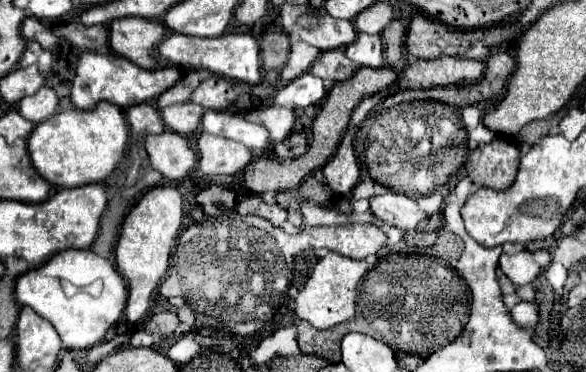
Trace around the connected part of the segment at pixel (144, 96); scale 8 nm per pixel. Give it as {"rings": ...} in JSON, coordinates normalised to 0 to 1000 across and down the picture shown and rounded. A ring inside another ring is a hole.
{"rings":[[[145,140],[135,151],[131,167],[131,194],[125,210],[125,237],[121,237],[121,274],[128,280],[128,290],[138,296],[152,296],[162,290],[166,274],[183,269],[203,290],[220,290],[241,274],[254,274],[265,269],[275,247],[282,247],[285,237],[292,237],[295,226],[302,226],[309,210],[305,183],[271,183],[271,188],[244,188],[234,172],[224,172],[220,161],[183,140]]]}

